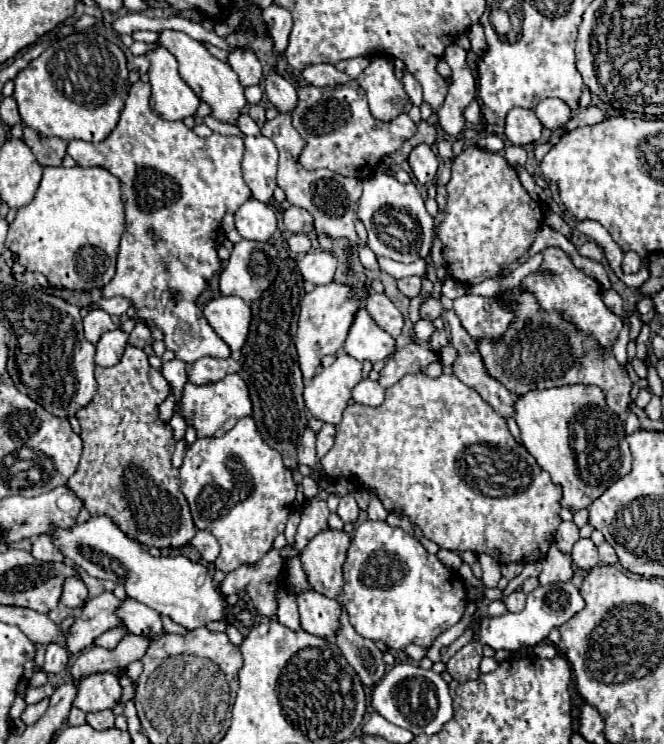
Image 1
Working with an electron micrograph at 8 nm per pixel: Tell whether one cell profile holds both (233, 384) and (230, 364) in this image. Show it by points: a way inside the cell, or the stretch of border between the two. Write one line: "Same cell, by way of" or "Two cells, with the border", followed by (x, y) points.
Two cells, with the border (188, 382), (196, 384), (197, 386), (202, 386), (205, 384), (217, 383), (218, 381), (224, 379), (226, 375), (231, 375), (234, 373), (239, 374)

